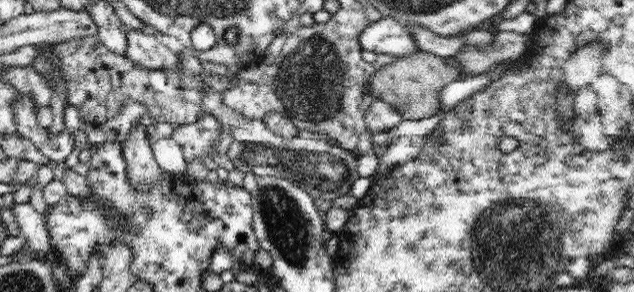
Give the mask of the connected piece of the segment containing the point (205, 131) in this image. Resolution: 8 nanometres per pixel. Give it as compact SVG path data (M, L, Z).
M212 115L199 116L195 123L179 125L171 139L175 139L183 151L185 162L193 162L212 152L212 142L220 135L225 137L230 130L222 130L222 125Z

